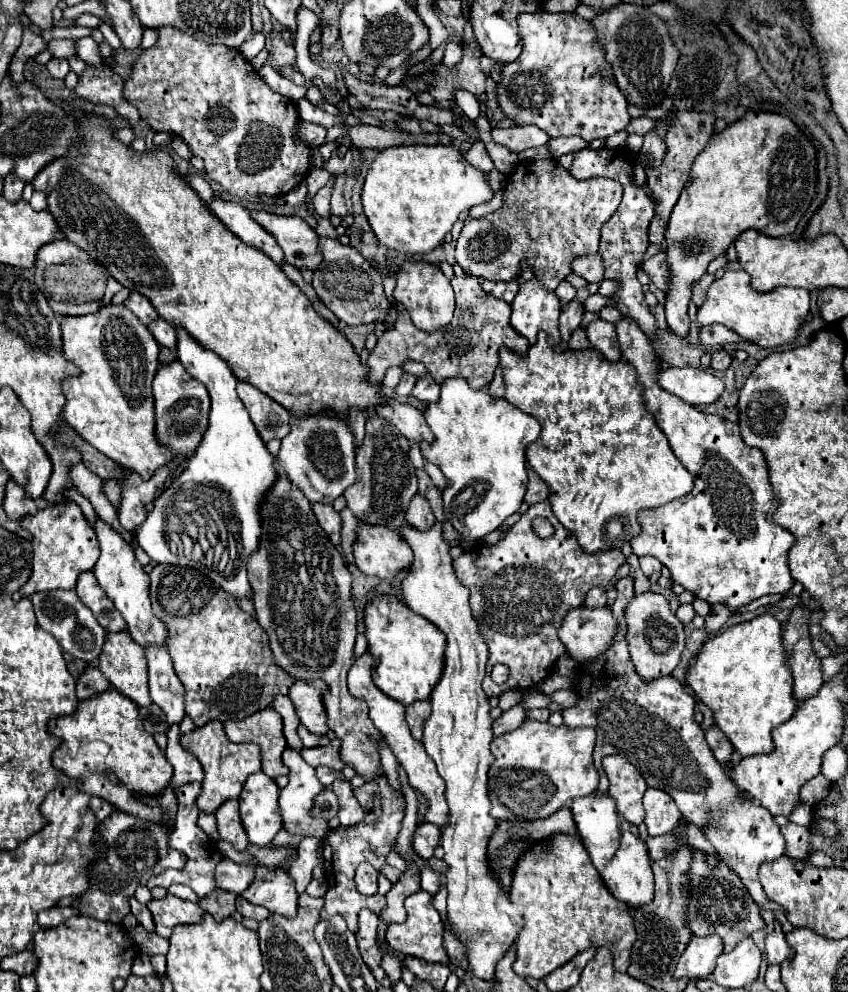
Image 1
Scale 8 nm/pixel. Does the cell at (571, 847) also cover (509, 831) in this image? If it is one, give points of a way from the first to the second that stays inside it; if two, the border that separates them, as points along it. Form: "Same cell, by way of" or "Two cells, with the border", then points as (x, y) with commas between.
Two cells, with the border (509, 891), (513, 869), (518, 865), (519, 859), (523, 857), (523, 853), (527, 851), (531, 843), (547, 840), (557, 833), (577, 835)

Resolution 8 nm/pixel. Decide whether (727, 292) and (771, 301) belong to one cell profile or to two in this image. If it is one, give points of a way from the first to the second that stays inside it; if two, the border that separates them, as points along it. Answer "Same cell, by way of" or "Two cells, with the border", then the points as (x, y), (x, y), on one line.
Same cell, by way of (749, 300)

